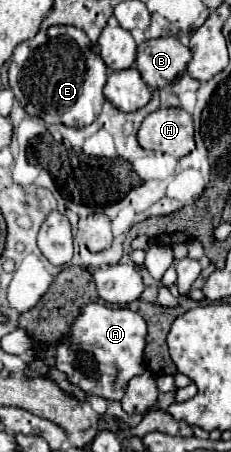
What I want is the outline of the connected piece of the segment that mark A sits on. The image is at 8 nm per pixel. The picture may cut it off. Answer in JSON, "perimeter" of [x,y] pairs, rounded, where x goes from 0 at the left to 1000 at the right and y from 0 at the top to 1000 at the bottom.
{"perimeter":[[[385,668],[333,695],[333,708],[307,721],[307,739],[273,743],[247,761],[238,810],[316,854],[351,858],[368,872],[446,876],[455,885],[524,885],[550,845],[576,832],[628,823],[628,743],[636,717],[610,695],[532,677]]]}

